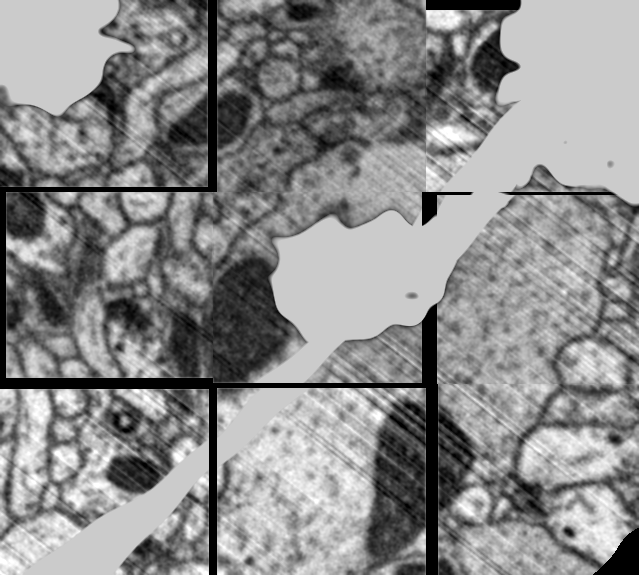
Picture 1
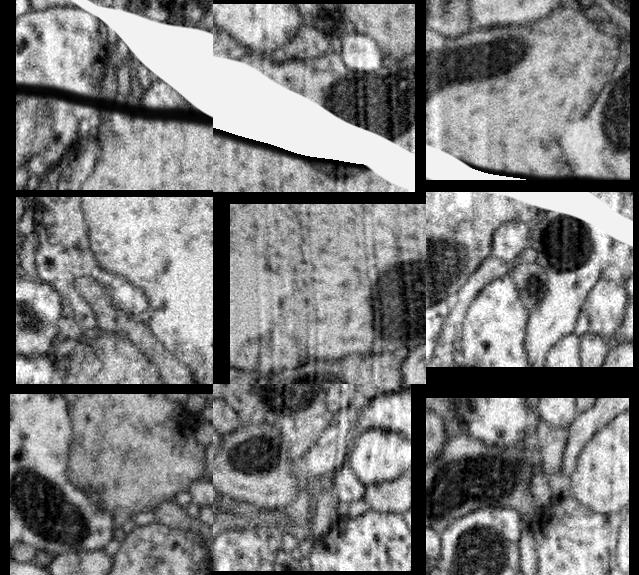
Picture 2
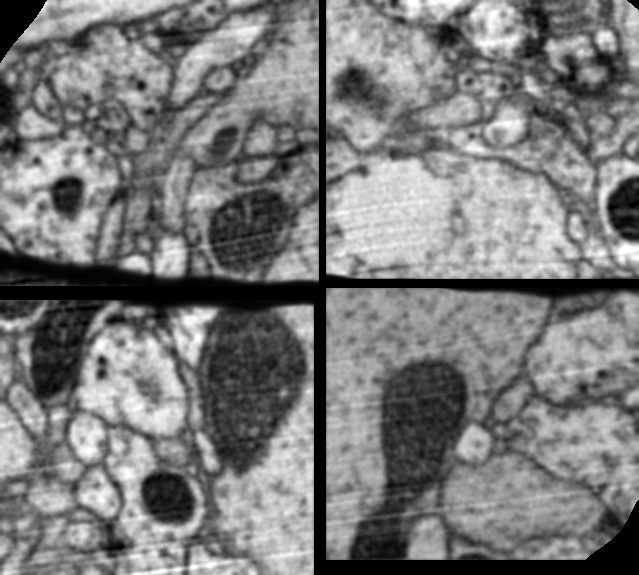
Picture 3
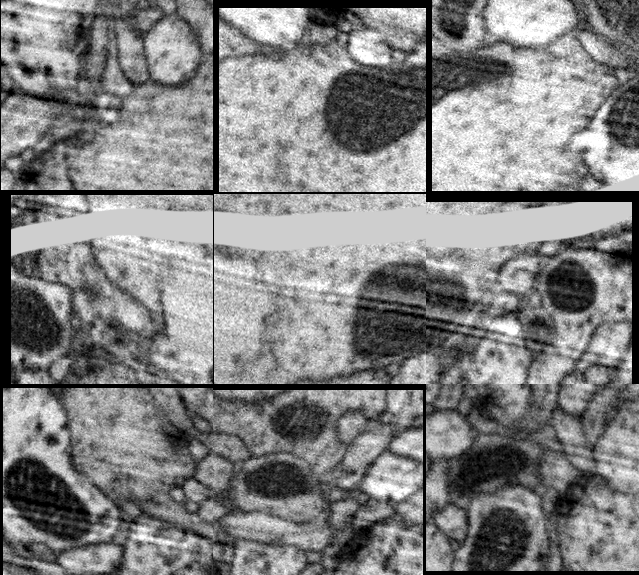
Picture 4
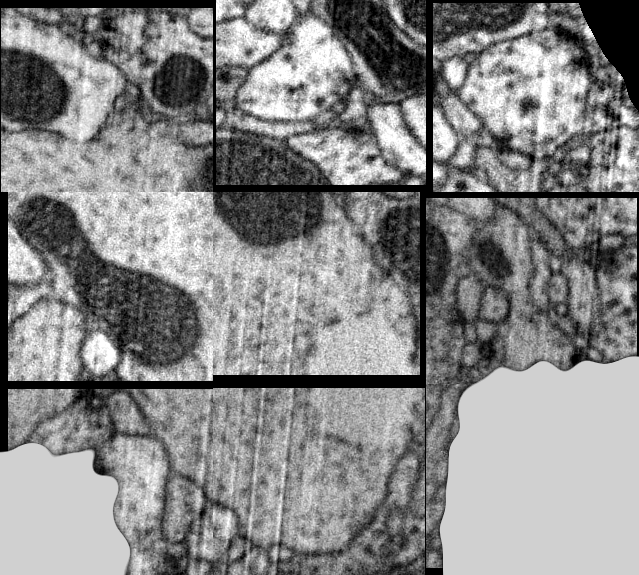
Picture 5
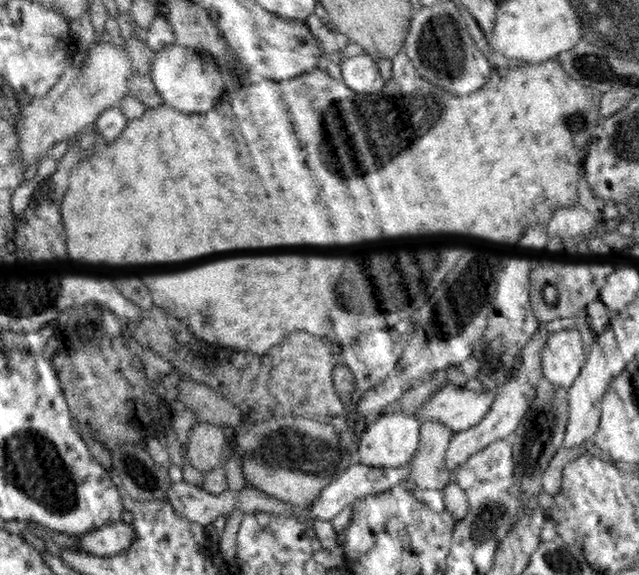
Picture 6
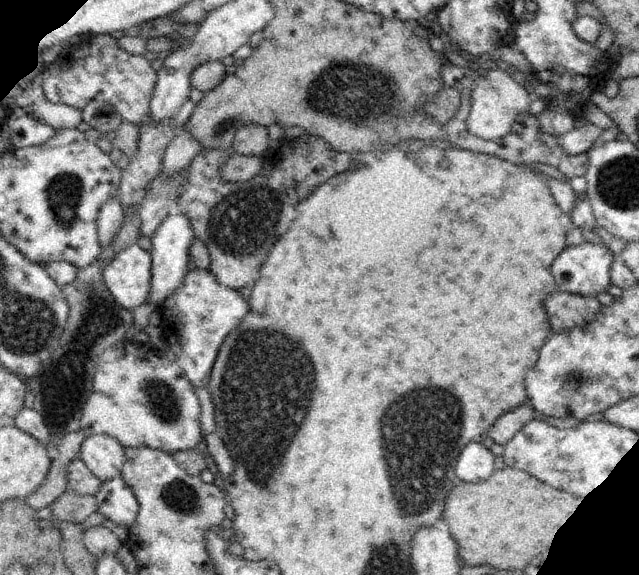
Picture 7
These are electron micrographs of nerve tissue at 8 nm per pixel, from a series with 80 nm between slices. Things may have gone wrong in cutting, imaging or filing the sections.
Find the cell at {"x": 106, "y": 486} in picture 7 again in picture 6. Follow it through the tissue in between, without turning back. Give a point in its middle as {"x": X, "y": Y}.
{"x": 621, "y": 287}

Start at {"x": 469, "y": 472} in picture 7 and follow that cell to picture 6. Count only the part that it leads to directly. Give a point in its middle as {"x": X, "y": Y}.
{"x": 361, "y": 73}

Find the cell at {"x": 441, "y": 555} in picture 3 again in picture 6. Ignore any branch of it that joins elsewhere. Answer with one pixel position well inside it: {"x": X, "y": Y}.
{"x": 537, "y": 24}

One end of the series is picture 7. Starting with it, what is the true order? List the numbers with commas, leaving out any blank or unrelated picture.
7, 3, 5, 2, 4, 1, 6

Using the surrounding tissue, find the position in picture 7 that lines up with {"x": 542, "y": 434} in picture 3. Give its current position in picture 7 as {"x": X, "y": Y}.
{"x": 545, "y": 451}

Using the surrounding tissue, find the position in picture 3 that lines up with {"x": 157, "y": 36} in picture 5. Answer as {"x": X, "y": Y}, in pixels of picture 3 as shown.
{"x": 139, "y": 543}

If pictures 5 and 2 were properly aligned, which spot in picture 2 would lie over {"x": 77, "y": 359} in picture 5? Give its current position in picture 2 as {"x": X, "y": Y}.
{"x": 367, "y": 33}

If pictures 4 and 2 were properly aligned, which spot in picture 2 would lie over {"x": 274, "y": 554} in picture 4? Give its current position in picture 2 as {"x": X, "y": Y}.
{"x": 255, "y": 540}

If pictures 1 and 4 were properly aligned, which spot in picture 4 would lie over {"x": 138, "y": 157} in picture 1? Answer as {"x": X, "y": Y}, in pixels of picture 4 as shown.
{"x": 362, "y": 498}

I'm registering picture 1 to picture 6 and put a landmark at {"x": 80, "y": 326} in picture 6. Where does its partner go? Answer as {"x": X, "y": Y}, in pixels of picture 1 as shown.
{"x": 438, "y": 75}

